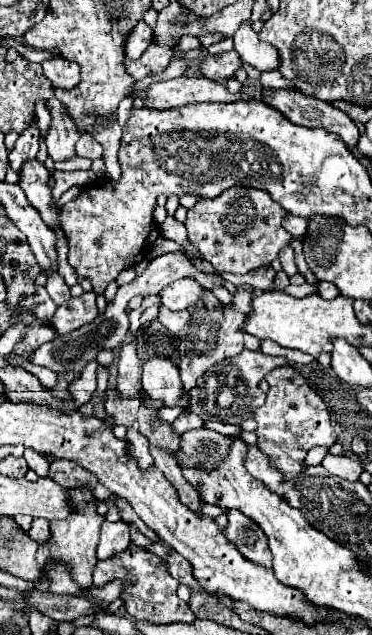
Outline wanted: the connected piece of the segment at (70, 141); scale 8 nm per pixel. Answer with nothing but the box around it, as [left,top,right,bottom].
[46,103,80,161]

